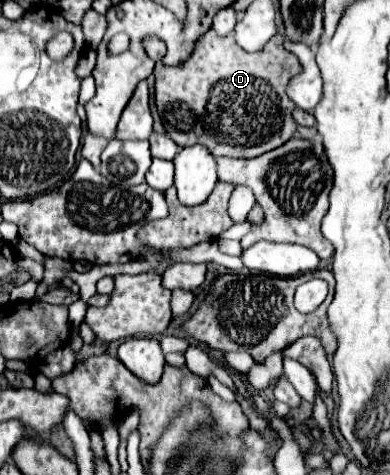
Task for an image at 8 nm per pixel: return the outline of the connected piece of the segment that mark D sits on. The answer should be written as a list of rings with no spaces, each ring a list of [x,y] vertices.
[[[212,29],[196,41],[196,49],[192,51],[192,57],[188,61],[166,67],[162,63],[156,63],[154,75],[156,75],[156,107],[160,113],[160,119],[164,123],[164,129],[172,141],[176,141],[180,147],[190,145],[204,145],[208,151],[218,157],[258,157],[266,151],[272,151],[280,145],[284,145],[290,137],[294,137],[298,125],[292,119],[294,103],[286,95],[288,81],[300,73],[300,61],[294,53],[286,51],[282,47],[282,35],[276,33],[262,51],[248,53],[242,47],[238,47],[232,39],[232,35],[218,37]]]

